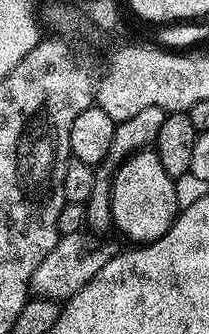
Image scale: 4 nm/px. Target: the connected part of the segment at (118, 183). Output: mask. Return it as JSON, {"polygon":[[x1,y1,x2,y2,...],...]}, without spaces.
{"polygon":[[143,150,126,157,112,172,110,181,110,218,135,245,150,244,160,239,173,226,180,211,175,177,160,166,160,158,153,150]]}

